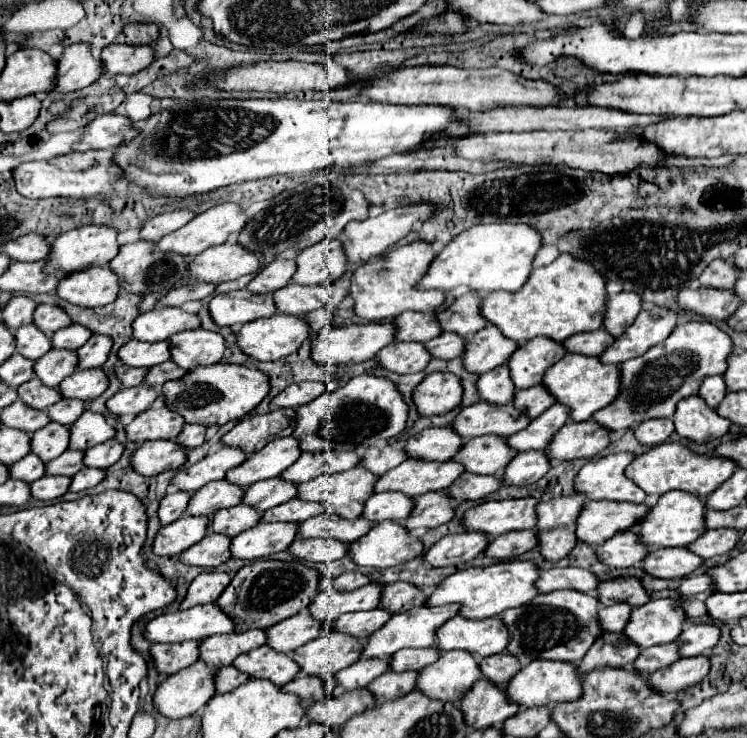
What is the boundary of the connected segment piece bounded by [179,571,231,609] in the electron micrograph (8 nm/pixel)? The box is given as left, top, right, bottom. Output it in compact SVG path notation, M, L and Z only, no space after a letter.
M219 571L199 573L193 579L193 583L189 585L187 597L179 605L179 609L189 609L189 607L195 607L195 605L203 605L203 603L215 603L229 583L231 583L229 573L219 573Z

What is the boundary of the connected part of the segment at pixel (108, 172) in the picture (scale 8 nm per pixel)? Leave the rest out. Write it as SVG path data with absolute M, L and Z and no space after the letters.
M87 151L87 153L67 153L47 161L29 161L13 169L13 181L17 191L29 199L47 197L93 197L97 193L111 193L115 183L121 179L119 167L111 161L113 151Z

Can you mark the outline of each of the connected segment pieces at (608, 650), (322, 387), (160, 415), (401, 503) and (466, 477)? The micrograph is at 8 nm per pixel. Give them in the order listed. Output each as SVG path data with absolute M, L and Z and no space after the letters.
M603 633L593 647L587 651L579 663L581 673L589 673L599 667L631 667L639 657L641 647L633 645L627 639L619 639L619 633Z
M301 381L301 383L295 383L295 385L289 385L283 393L279 393L279 397L273 399L271 405L275 407L301 407L301 405L307 405L309 401L317 399L321 393L327 393L327 391L333 391L341 387L339 381Z
M169 407L149 409L139 413L127 427L127 437L131 441L143 443L147 439L175 439L185 425L185 419L179 413L173 413Z
M375 493L371 499L367 499L363 517L367 517L373 523L385 519L405 523L411 511L413 511L411 497L403 497L403 493Z
M463 473L447 493L455 501L463 499L483 499L489 493L495 493L499 487L503 487L503 479L499 475L477 475L477 473Z

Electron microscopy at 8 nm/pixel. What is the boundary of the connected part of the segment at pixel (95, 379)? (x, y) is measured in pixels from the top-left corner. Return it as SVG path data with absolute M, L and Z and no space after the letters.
M97 367L97 369L75 371L73 375L69 375L67 379L61 381L59 391L63 397L89 401L89 399L99 397L107 387L109 387L109 379L107 379L105 371L101 367Z

